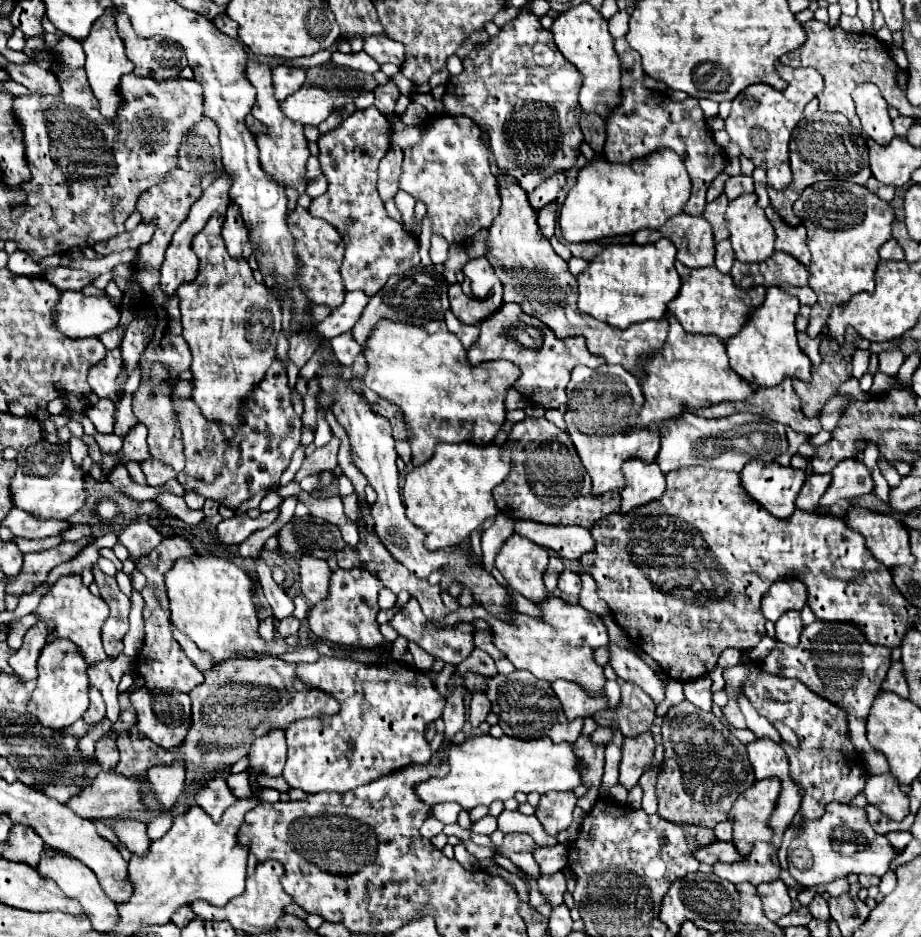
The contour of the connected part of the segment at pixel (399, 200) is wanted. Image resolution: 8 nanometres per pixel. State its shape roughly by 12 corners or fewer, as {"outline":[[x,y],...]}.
{"outline":[[404,190],[394,196],[398,210],[402,212],[406,228],[414,224],[412,196]]}

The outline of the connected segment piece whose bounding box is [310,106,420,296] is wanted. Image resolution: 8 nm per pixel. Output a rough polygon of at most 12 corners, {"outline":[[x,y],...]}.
{"outline":[[374,106],[318,138],[328,192],[344,236],[346,290],[374,296],[420,264],[376,190],[392,126]]}

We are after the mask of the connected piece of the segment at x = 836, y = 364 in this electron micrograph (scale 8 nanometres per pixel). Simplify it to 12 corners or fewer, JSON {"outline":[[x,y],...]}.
{"outline":[[826,356],[810,382],[792,380],[802,414],[816,418],[850,378],[850,358]]}

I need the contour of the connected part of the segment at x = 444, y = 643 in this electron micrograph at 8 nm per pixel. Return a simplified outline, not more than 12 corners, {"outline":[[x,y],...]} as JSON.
{"outline":[[412,598],[390,622],[434,658],[460,664],[476,626],[436,628]]}

